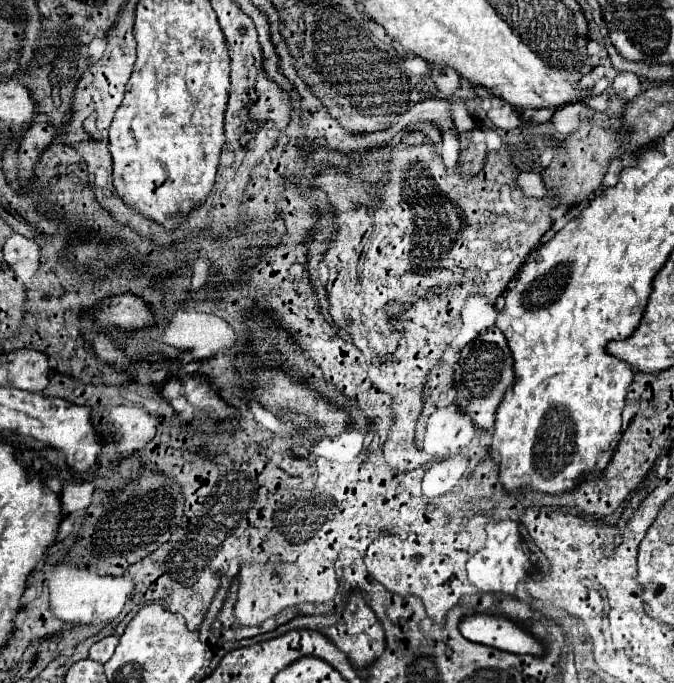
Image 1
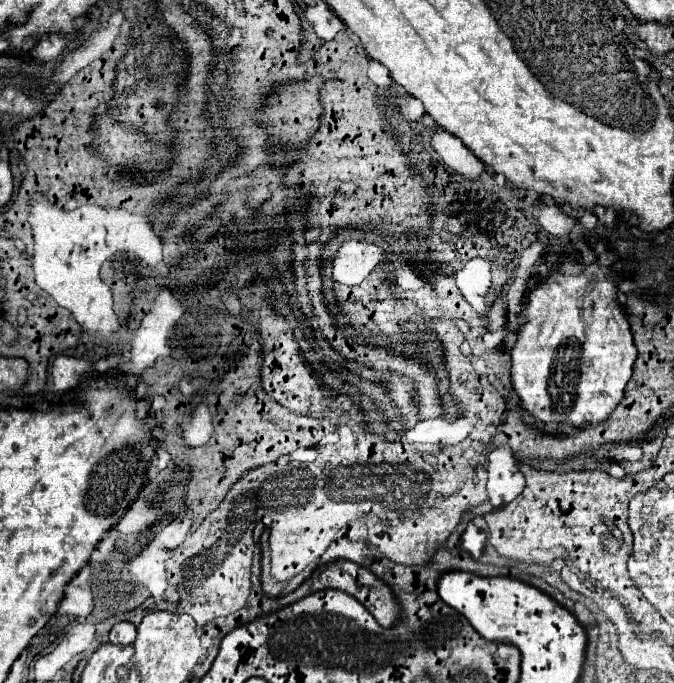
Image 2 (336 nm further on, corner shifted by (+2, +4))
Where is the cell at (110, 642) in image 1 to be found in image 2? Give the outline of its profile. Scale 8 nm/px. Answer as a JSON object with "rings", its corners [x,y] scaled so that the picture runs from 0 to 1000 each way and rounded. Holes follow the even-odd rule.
{"rings":[[[178,911],[163,922],[163,940],[184,946],[184,943],[196,943],[202,931],[202,917],[193,911]]]}

